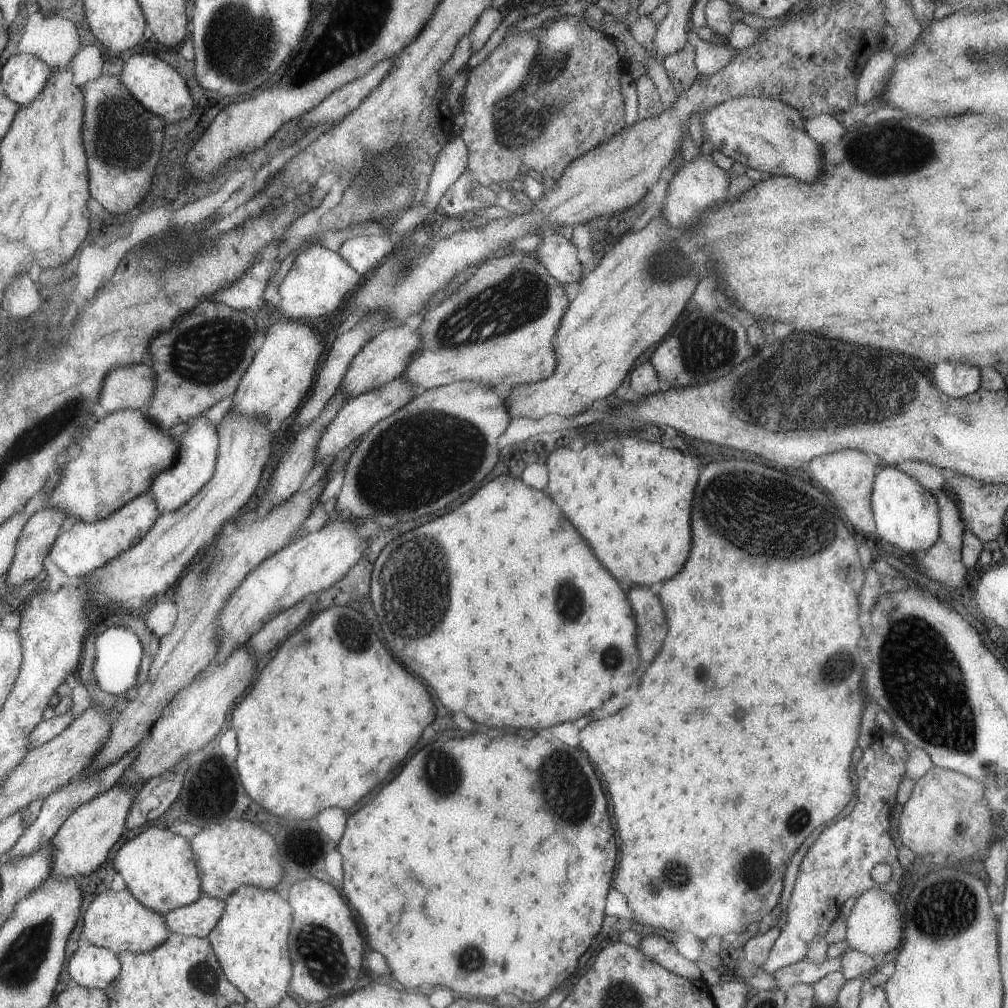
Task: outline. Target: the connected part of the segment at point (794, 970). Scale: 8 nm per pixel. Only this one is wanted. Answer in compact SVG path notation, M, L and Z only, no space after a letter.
M804 957L801 961L782 967L771 975L775 978L778 988L787 989L798 983L813 985L823 976L834 971L840 971L841 968L841 957L832 960L827 958L821 963L812 962Z

